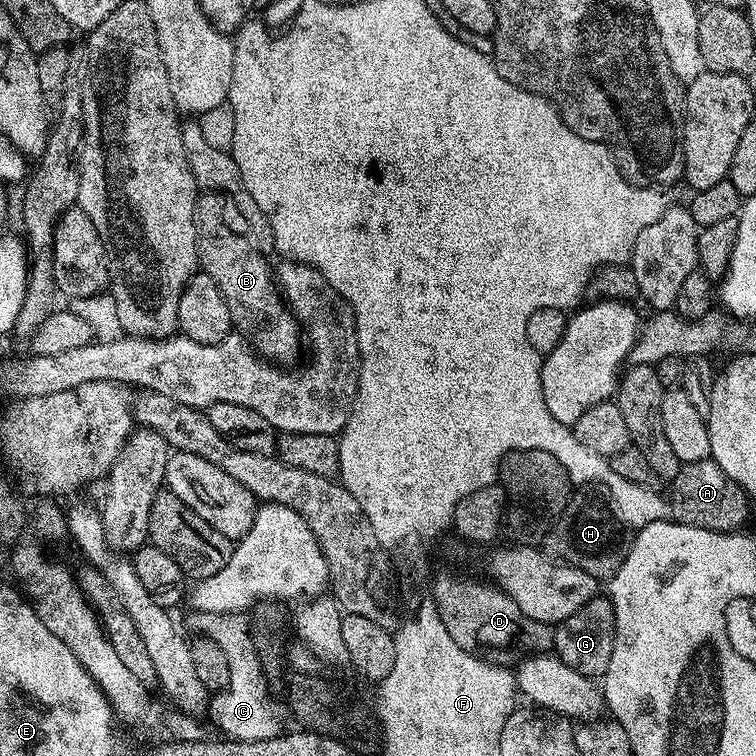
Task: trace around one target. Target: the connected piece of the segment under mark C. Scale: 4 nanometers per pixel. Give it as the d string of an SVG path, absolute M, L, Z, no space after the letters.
M204 614L199 617L201 629L206 630L206 634L212 640L218 642L218 646L222 646L222 650L226 650L226 654L230 658L230 678L228 685L221 688L208 700L206 704L206 713L221 728L225 737L234 740L269 740L275 736L281 735L280 720L276 717L276 708L272 705L272 696L268 693L270 681L264 675L264 671L259 668L260 659L256 653L256 644L253 633L244 624L240 624L241 617L236 614Z

